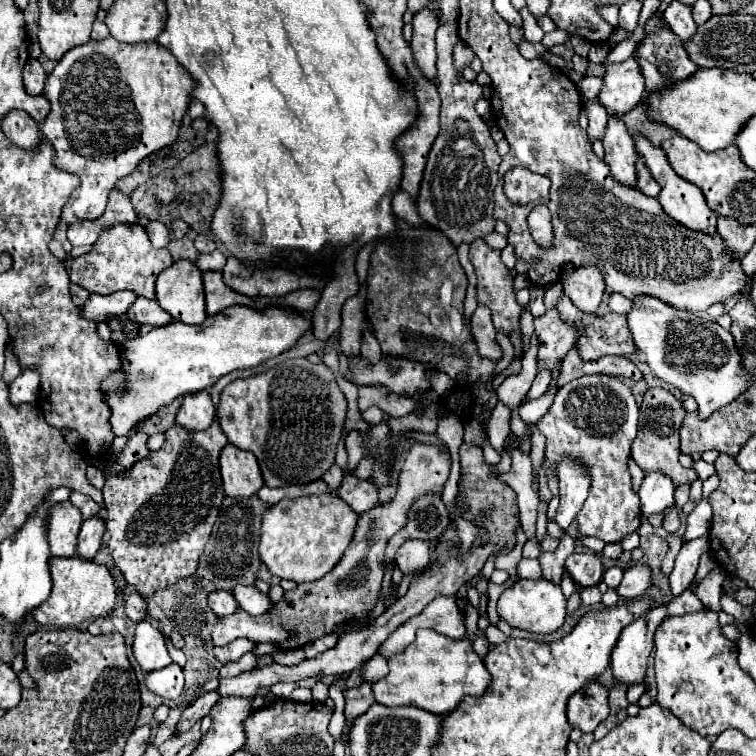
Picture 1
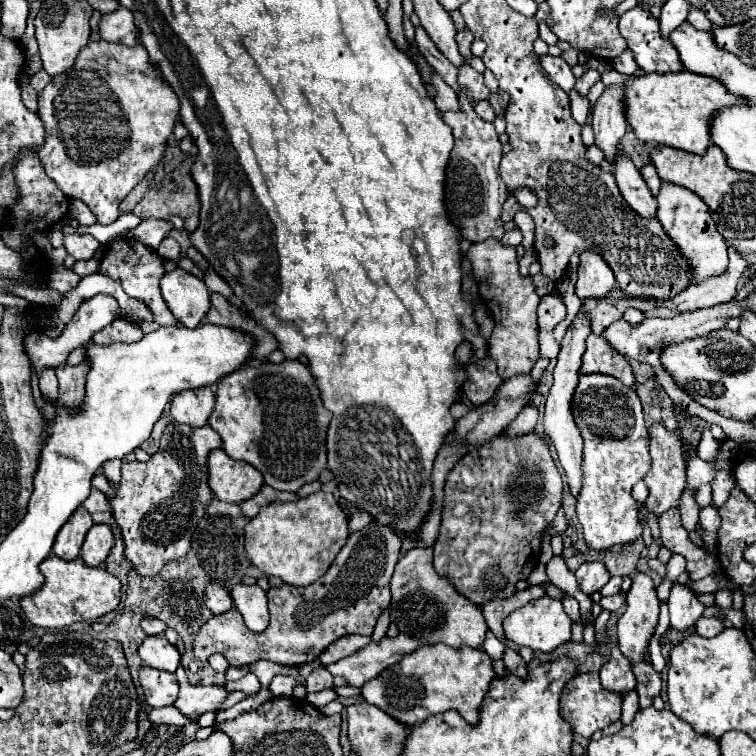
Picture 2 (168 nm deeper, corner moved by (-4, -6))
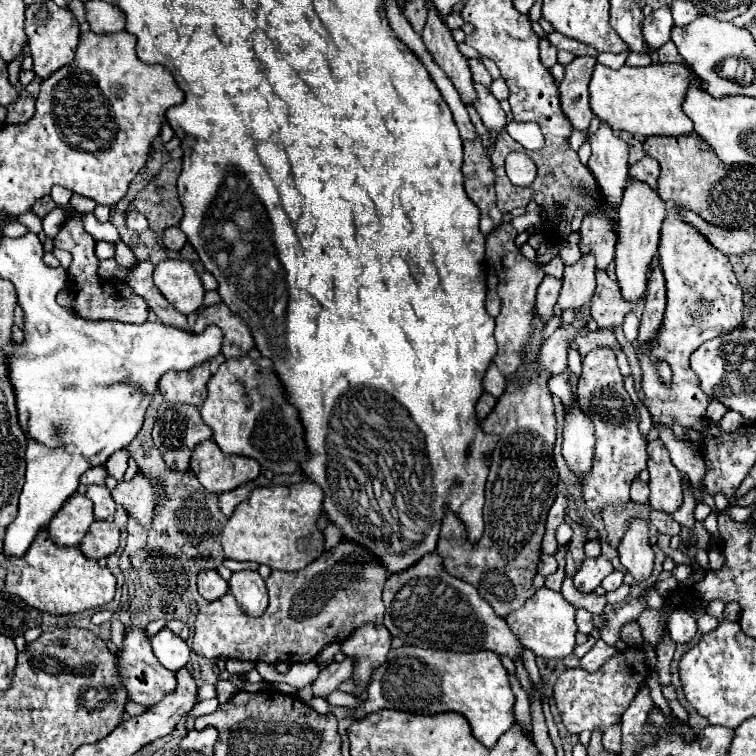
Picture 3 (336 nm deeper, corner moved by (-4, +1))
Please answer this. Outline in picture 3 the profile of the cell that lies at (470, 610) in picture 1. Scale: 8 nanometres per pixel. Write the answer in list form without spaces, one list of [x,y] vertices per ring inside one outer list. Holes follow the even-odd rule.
[[[508,674],[509,682],[513,693],[515,694],[516,702],[514,705],[514,715],[516,722],[518,722],[524,730],[532,733],[530,703],[526,691],[522,688],[519,680],[513,674]]]

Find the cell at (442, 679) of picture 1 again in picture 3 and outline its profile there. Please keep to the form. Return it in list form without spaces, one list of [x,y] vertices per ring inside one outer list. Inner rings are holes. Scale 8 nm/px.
[[[402,646],[402,648],[392,648],[388,652],[388,660],[372,672],[372,678],[368,682],[368,698],[366,704],[360,708],[362,716],[370,712],[380,712],[386,708],[396,708],[396,710],[406,710],[406,712],[416,712],[416,714],[438,714],[438,712],[460,712],[466,716],[466,720],[472,726],[474,736],[488,748],[496,744],[496,740],[510,730],[514,722],[514,694],[508,684],[508,672],[500,662],[500,656],[490,650],[480,650],[480,652],[448,652],[448,650],[434,650],[434,648],[416,648],[416,646]]]

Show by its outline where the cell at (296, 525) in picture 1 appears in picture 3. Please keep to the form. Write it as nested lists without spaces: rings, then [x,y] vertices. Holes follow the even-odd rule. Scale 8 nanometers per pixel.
[[[308,480],[292,486],[256,488],[252,496],[234,510],[234,514],[230,516],[228,524],[222,530],[222,546],[226,558],[266,564],[272,570],[282,570],[282,572],[298,572],[306,568],[324,554],[324,532],[318,528],[318,518],[322,516],[322,500],[324,500],[322,488],[316,482],[308,482]]]

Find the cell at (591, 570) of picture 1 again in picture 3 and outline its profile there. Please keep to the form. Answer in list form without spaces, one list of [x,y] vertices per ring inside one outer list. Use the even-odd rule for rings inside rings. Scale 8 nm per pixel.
[[[596,556],[596,558],[586,558],[580,566],[580,570],[574,574],[574,586],[580,592],[592,592],[596,586],[600,586],[600,582],[612,572],[612,564],[608,558],[604,556]]]

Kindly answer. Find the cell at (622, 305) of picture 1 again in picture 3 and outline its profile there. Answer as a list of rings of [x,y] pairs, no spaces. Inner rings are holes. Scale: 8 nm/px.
[[[634,312],[626,314],[626,320],[624,320],[624,324],[622,324],[622,330],[624,330],[624,334],[626,334],[626,338],[628,338],[630,342],[636,342],[638,326],[640,326],[640,320],[636,318],[636,314],[634,314]]]

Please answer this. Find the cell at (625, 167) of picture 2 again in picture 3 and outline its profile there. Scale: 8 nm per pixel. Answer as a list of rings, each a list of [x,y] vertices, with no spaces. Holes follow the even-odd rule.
[[[628,180],[618,208],[620,218],[620,236],[616,246],[616,276],[626,300],[636,300],[644,294],[648,282],[648,260],[656,254],[660,242],[660,226],[666,216],[666,202],[656,190],[640,180]]]

